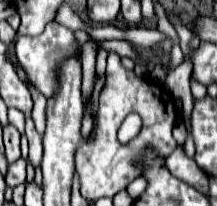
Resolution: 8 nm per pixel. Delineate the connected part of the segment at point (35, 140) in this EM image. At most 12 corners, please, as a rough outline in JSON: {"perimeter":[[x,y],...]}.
{"perimeter":[[27,118],[25,134],[29,138],[29,158],[39,168],[43,155],[42,136]]}

